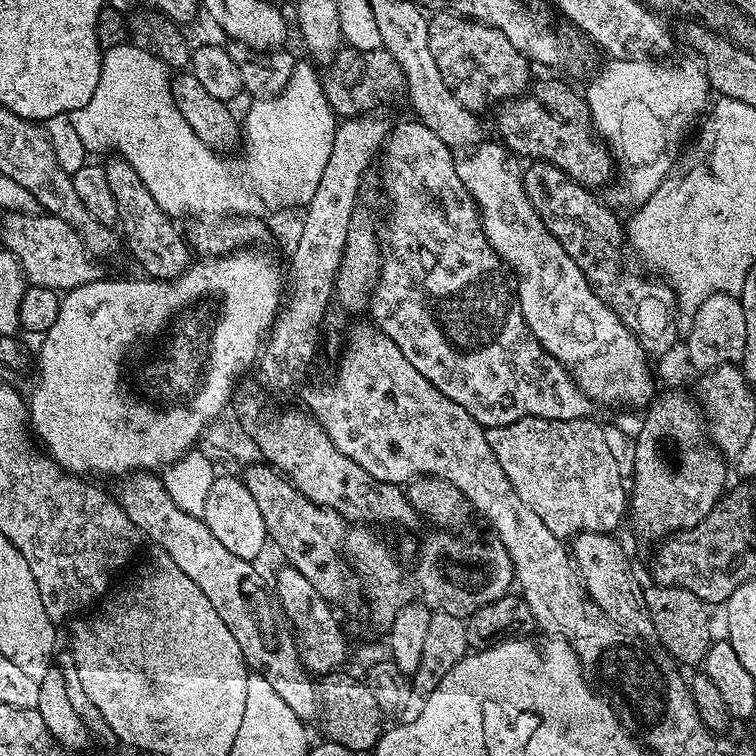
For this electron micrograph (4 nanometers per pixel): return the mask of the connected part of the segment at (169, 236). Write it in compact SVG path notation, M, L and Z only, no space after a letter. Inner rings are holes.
M112 154L108 161L103 161L102 167L118 206L118 232L123 247L126 252L128 248L129 254L140 263L140 268L144 271L141 273L153 280L173 280L181 276L189 264L193 263L194 256L181 229L180 232L176 229L177 221L164 213L158 202L154 202L150 190L142 186L138 170L134 170L134 166L130 166L124 156Z

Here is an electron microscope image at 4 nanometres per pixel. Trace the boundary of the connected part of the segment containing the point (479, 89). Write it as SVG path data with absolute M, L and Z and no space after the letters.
M440 10L435 15L428 22L430 54L434 54L442 82L450 86L454 98L458 98L462 106L484 114L491 104L499 106L506 100L524 95L530 84L530 61L514 47L506 34L502 34L502 30L494 30L494 26L452 12Z

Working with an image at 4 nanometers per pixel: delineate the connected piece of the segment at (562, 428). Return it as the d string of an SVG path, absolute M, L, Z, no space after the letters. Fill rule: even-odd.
M527 416L488 432L490 450L494 450L498 466L510 478L510 486L518 490L518 498L542 518L550 534L561 538L579 532L615 533L630 504L626 478L618 470L610 446L606 446L604 428L594 421Z

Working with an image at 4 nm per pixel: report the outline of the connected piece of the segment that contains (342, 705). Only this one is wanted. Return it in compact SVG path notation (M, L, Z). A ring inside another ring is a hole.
M337 670L323 673L318 680L320 693L320 707L322 709L322 721L324 720L324 732L329 741L348 747L357 754L371 753L386 731L386 717L383 710L378 706L378 698L368 689L367 683L356 676L351 676L348 670Z

